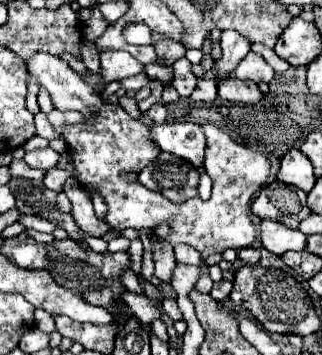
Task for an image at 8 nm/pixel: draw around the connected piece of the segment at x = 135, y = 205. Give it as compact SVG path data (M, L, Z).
M37 52L27 62L27 70L37 76L37 84L41 88L47 88L51 94L51 100L57 110L77 110L83 114L81 124L69 124L63 128L63 138L69 144L69 154L75 164L77 182L85 190L85 194L91 198L93 190L101 194L101 198L107 204L107 216L105 222L111 224L111 228L125 230L125 228L149 228L155 230L159 224L169 226L169 236L165 238L171 246L187 244L201 254L201 276L195 288L199 292L209 292L213 280L209 278L209 266L205 264L205 258L215 252L223 252L227 248L249 248L253 240L257 238L255 224L251 222L251 198L253 194L265 184L271 166L269 160L237 142L233 142L223 130L219 130L213 124L203 124L203 132L207 136L207 156L205 156L205 170L213 180L213 196L205 202L201 198L191 198L183 204L169 202L163 194L153 192L139 182L127 182L123 174L143 170L147 162L151 162L159 148L155 142L151 142L151 124L143 118L135 120L131 118L119 104L109 104L103 100L91 86L87 86L79 74L59 56Z

